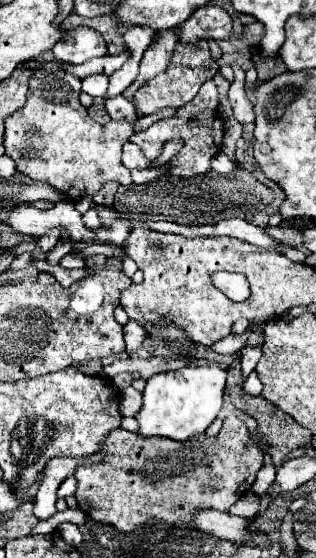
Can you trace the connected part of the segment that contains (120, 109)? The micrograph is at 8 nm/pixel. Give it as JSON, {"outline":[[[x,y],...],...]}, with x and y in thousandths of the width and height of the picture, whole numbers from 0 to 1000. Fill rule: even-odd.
{"outline":[[[370,170],[358,177],[332,177],[332,195],[351,206],[351,213],[389,213],[389,210],[434,213],[427,195],[415,192],[415,185],[389,170]]]}

